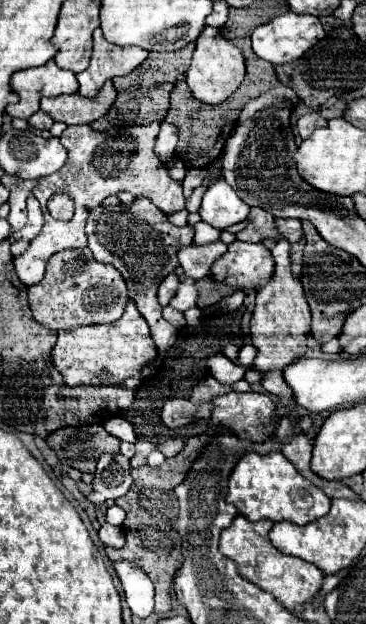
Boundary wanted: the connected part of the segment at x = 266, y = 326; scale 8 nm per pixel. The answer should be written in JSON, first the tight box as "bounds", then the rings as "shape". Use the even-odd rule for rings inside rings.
{"bounds":[237,209,311,414],"shape":[[[261,209],[257,214],[250,214],[247,218],[247,228],[237,232],[237,238],[243,242],[253,242],[253,240],[275,240],[275,248],[273,248],[273,258],[275,258],[275,272],[271,276],[269,282],[265,282],[263,286],[257,288],[257,302],[255,302],[255,310],[251,316],[251,344],[257,348],[257,356],[253,360],[253,368],[259,372],[265,372],[265,378],[261,380],[263,388],[275,396],[279,396],[283,400],[281,406],[277,406],[277,414],[293,414],[287,404],[293,400],[291,388],[287,386],[287,382],[283,380],[283,366],[291,364],[295,358],[303,356],[307,350],[305,344],[305,336],[309,334],[309,324],[311,324],[311,314],[309,314],[309,306],[301,288],[301,282],[293,276],[291,272],[291,258],[289,258],[289,248],[291,244],[285,242],[285,238],[281,238],[277,234],[275,228],[275,218]],[[257,232],[265,232],[261,238],[257,238]]]}

